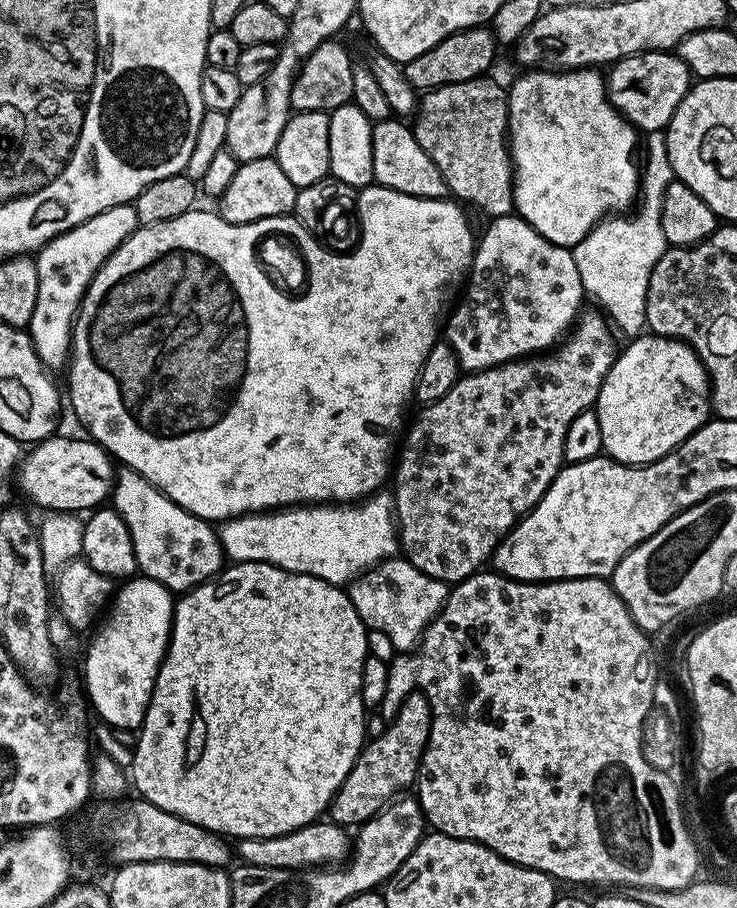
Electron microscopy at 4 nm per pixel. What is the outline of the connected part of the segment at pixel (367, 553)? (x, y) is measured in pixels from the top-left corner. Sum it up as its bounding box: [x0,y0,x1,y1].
[219,490,398,586]

